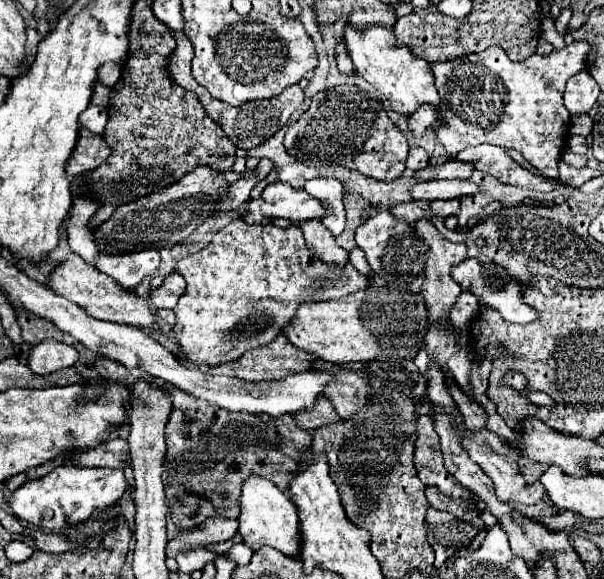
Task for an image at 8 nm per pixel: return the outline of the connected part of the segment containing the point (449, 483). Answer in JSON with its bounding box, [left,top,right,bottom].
[414,415,476,501]

